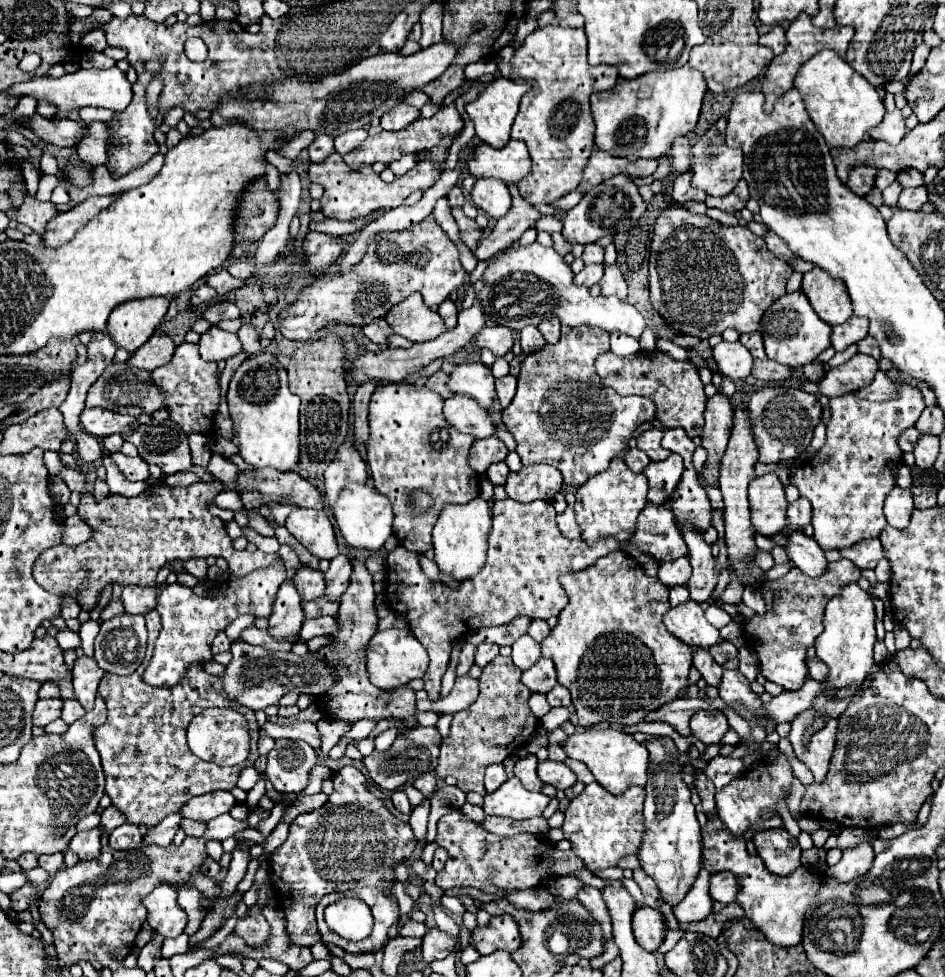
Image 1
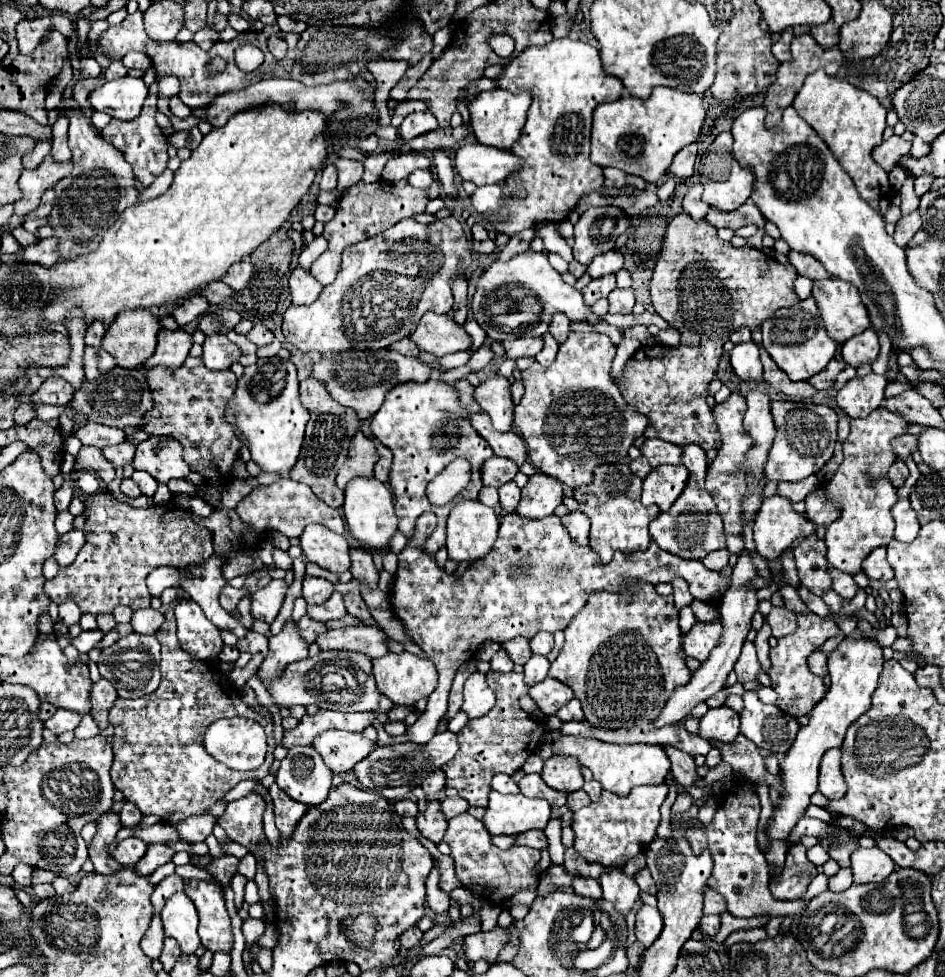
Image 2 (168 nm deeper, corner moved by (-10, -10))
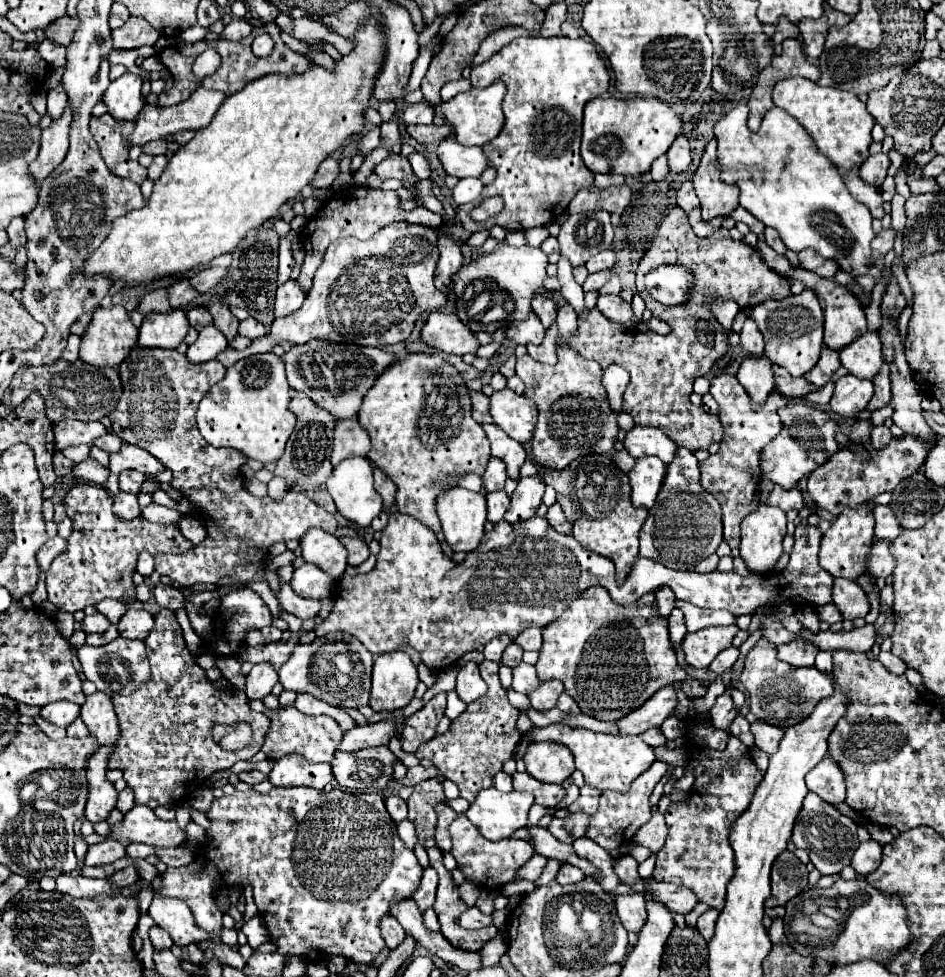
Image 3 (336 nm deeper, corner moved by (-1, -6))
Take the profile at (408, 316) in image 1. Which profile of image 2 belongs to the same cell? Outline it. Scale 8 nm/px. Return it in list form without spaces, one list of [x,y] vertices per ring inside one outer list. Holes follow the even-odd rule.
[[[434,311],[422,315],[416,331],[410,333],[410,339],[418,349],[438,357],[470,349],[470,337],[464,327],[458,327],[450,315],[436,315]]]

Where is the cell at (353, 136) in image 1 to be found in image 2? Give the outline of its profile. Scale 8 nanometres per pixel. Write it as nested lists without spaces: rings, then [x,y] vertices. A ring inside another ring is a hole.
[[[336,159],[336,169],[338,169],[338,191],[346,191],[346,187],[350,187],[352,183],[356,183],[362,173],[364,173],[364,165],[362,161],[352,161],[352,159]]]

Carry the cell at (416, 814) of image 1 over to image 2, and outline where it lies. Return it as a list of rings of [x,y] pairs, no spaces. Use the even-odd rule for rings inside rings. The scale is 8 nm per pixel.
[[[434,859],[434,869],[430,871],[428,881],[426,881],[426,895],[428,895],[428,905],[430,905],[430,909],[432,909],[434,913],[442,915],[442,913],[448,911],[450,901],[448,901],[448,893],[438,887],[438,881],[440,881],[440,871],[438,871],[438,861]]]

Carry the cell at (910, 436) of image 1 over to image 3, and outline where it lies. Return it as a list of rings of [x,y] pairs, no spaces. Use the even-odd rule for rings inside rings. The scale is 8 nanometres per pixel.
[[[885,425],[873,427],[873,431],[871,431],[871,445],[873,445],[873,449],[885,447],[891,439],[893,439],[893,435],[891,435],[889,427],[885,427]]]

